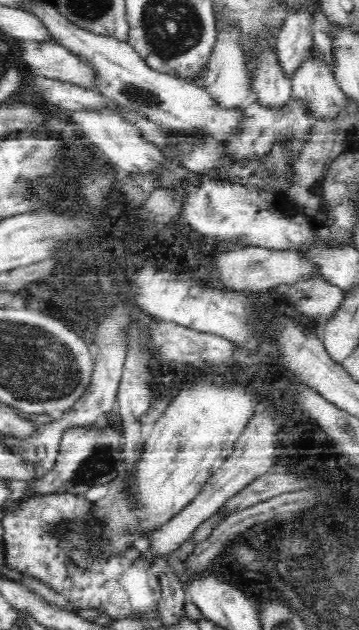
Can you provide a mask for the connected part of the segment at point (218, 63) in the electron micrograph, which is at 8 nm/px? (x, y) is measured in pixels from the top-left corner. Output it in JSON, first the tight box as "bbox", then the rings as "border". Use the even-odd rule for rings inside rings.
{"bbox":[199,31,255,110],"border":[[[223,31],[218,34],[214,53],[211,54],[207,68],[199,78],[199,84],[207,91],[207,96],[215,103],[215,107],[227,110],[241,109],[255,103],[255,97],[251,96],[249,91],[245,57],[235,31]]]}

